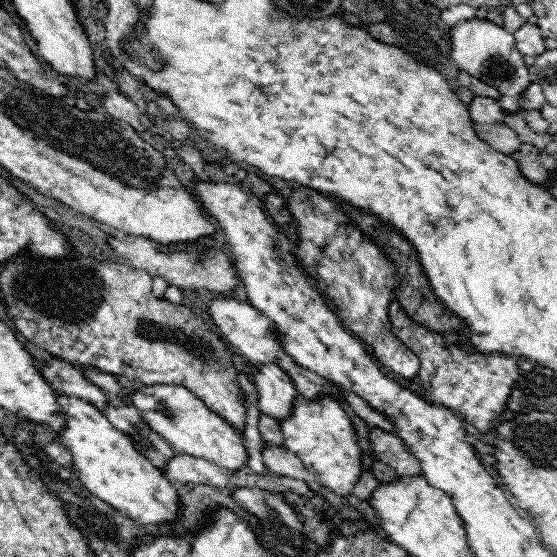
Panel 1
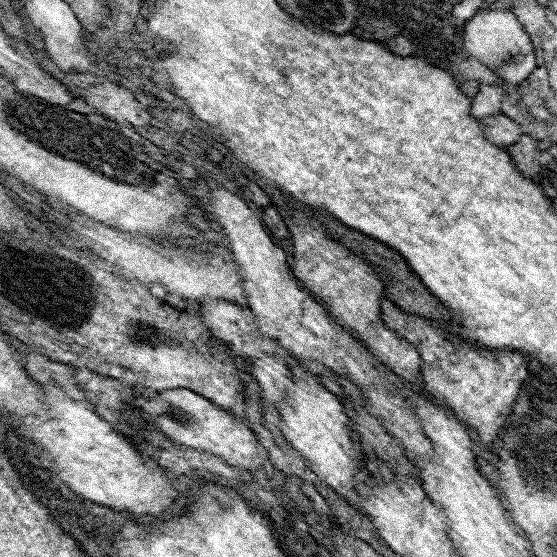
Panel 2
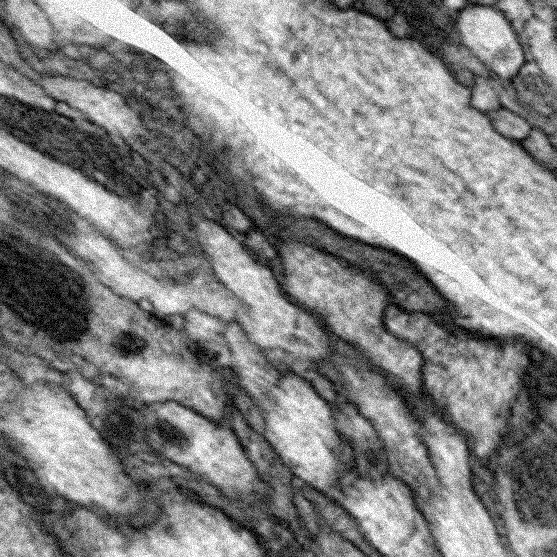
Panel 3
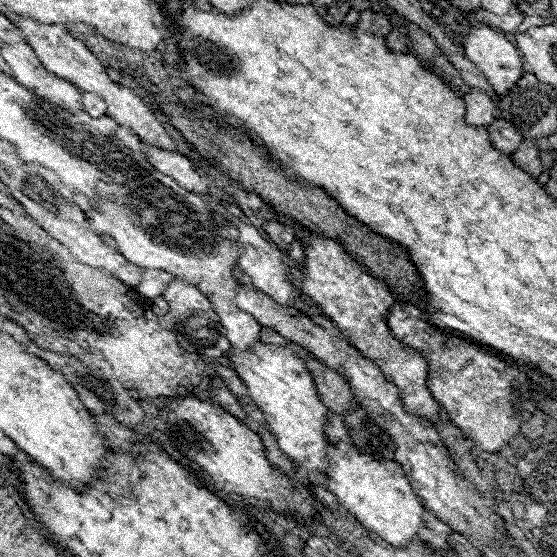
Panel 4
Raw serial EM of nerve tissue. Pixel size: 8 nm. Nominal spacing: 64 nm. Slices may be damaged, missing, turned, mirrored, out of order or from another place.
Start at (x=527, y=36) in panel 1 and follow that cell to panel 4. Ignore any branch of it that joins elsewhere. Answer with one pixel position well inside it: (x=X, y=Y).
(x=498, y=3)

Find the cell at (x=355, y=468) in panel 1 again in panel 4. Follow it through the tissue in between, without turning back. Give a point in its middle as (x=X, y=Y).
(x=276, y=379)

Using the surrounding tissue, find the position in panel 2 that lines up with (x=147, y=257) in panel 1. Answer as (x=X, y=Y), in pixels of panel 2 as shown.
(x=145, y=259)

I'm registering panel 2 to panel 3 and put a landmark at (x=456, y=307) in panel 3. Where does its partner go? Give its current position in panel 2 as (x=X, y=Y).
(x=450, y=314)

